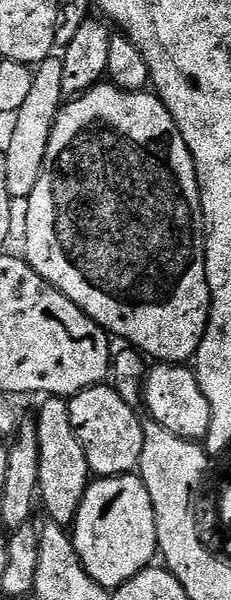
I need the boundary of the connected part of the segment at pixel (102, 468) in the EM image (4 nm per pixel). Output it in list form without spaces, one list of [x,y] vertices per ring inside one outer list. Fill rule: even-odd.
[[[101,383],[81,390],[67,400],[67,409],[77,442],[81,442],[81,450],[85,450],[85,458],[96,477],[126,476],[138,469],[144,421],[139,420],[136,409],[121,398],[114,386]]]

